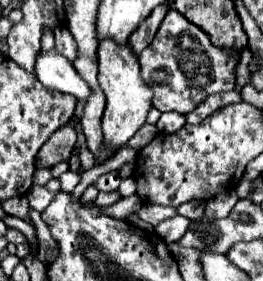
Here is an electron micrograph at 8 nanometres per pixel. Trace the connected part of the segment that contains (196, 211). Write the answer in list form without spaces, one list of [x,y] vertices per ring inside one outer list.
[[[191,200],[185,204],[181,204],[181,206],[177,208],[177,213],[189,218],[191,221],[198,220],[204,216],[205,206],[205,201]]]

